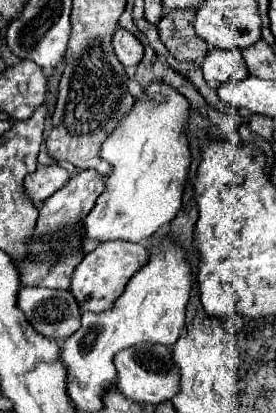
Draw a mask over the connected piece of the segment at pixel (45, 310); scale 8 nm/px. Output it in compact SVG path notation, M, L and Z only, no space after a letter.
M22 287L18 307L38 333L52 339L68 339L80 327L80 307L70 291Z

